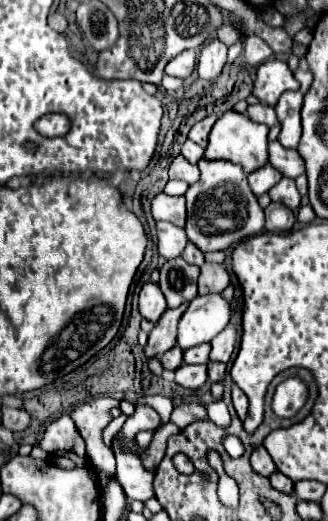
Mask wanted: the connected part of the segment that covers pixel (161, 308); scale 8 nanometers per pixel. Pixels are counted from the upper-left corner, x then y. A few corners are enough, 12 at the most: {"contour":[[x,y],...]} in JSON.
{"contour":[[143,284],[141,316],[157,322],[165,310],[159,284]]}

